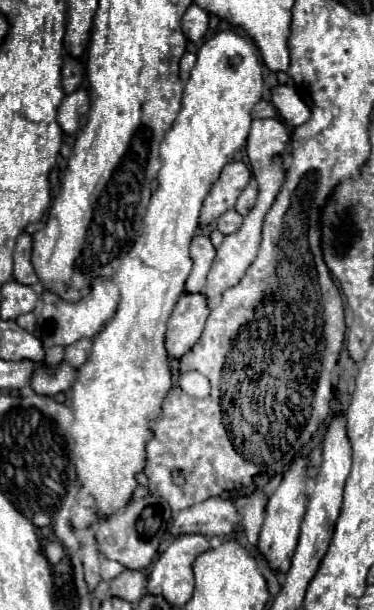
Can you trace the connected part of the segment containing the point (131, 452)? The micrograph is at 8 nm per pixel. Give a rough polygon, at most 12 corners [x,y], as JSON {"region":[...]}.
{"region":[[209,38],[71,388],[75,470],[125,508],[171,390],[167,320],[263,64]]}

